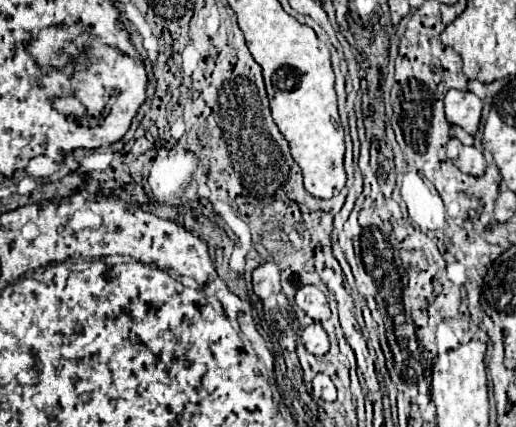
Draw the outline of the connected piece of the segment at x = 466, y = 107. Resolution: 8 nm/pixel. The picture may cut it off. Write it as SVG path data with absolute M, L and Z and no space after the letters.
M449 89L445 95L445 117L451 125L463 127L469 135L477 133L481 119L481 99L469 91Z

